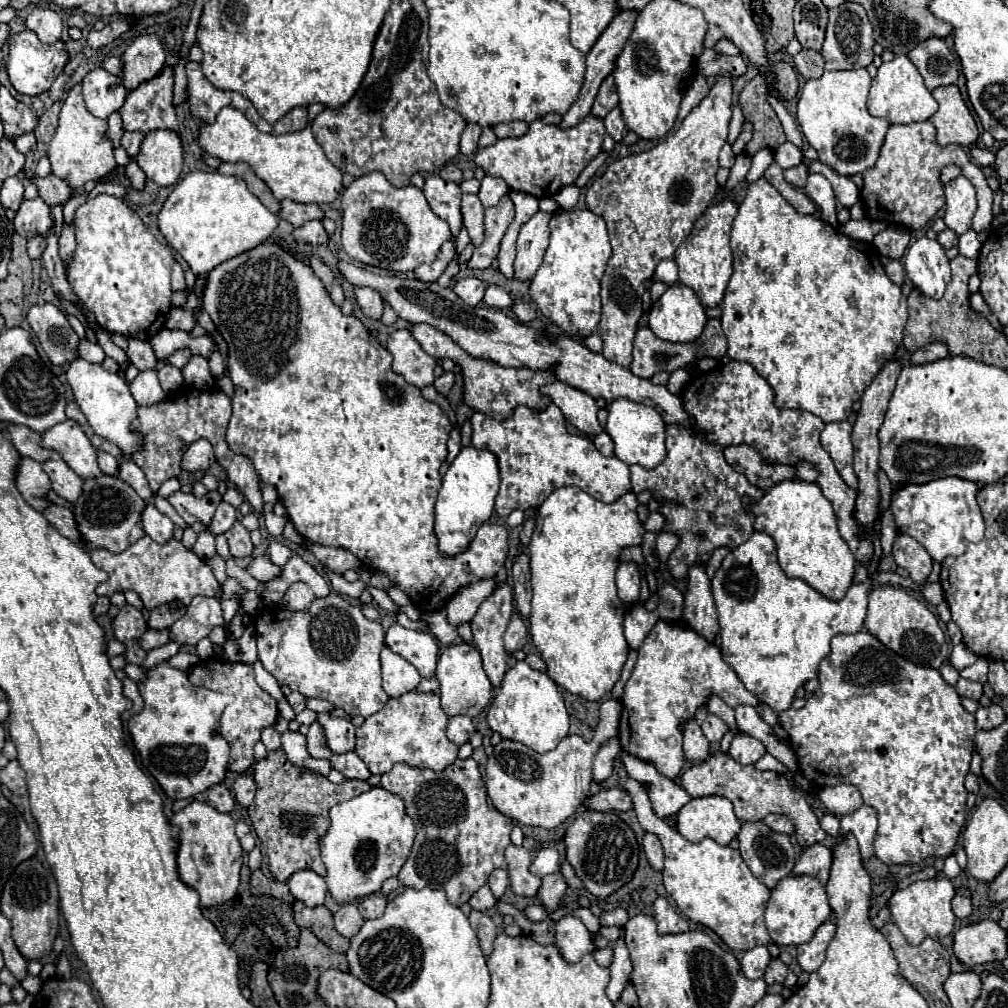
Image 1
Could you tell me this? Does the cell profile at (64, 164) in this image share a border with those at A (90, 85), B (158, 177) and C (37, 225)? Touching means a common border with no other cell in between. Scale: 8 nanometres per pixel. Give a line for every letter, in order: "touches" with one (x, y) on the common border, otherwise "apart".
A: touches (87, 107)
B: apart
C: apart

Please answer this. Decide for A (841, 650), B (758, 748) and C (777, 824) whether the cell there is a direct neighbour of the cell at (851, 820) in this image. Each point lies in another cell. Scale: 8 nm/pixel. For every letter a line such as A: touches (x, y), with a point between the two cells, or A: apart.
A: touches (876, 826)
B: apart
C: apart

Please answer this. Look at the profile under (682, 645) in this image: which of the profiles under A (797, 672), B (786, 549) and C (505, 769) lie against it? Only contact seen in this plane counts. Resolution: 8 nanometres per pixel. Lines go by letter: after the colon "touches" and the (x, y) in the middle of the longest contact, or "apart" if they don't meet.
A: touches (737, 675)
B: apart
C: touches (619, 718)

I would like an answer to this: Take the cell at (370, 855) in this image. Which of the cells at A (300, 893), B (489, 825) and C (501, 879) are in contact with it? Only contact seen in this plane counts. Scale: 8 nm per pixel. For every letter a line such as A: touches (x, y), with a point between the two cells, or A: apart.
A: touches (326, 884)
B: touches (411, 820)
C: apart

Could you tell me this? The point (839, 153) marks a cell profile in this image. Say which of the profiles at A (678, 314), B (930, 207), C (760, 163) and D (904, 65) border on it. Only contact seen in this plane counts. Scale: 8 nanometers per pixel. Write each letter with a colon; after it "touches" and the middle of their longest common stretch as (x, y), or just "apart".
A: apart
B: touches (879, 151)
C: apart
D: touches (867, 107)

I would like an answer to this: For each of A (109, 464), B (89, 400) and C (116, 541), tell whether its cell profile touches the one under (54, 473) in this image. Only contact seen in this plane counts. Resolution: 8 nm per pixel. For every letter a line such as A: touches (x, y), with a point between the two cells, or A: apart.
A: apart
B: apart
C: touches (80, 492)

